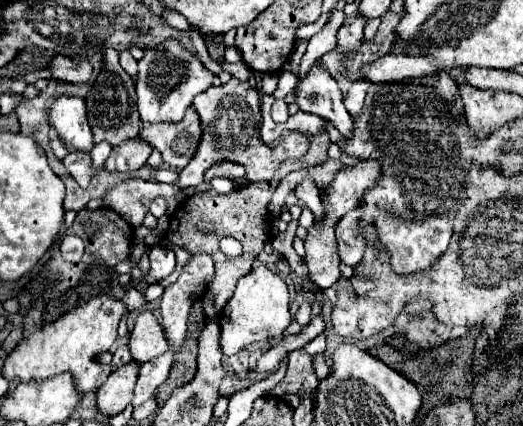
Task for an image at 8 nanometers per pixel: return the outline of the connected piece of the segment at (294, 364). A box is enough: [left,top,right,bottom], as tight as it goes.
[272,333,326,399]

